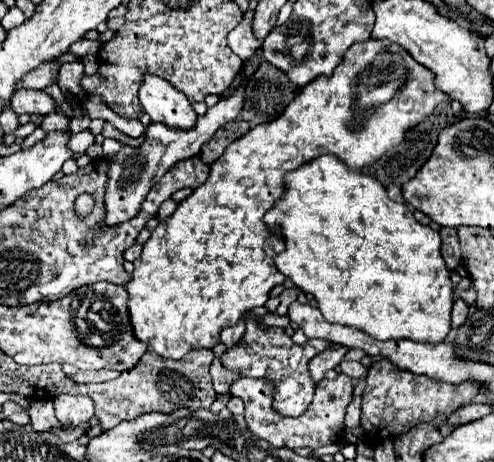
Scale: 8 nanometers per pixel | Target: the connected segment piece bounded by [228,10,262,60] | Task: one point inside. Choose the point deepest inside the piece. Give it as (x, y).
(242, 41)

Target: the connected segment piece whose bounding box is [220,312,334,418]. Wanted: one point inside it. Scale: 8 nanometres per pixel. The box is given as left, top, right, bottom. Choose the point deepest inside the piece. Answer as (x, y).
(265, 352)

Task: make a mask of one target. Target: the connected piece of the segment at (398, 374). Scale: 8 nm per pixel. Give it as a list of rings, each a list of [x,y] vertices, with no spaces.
[[[388,360],[376,362],[368,376],[366,376],[366,388],[362,394],[362,418],[360,426],[364,426],[374,438],[392,438],[408,432],[412,426],[418,426],[422,422],[428,422],[436,428],[446,426],[446,420],[450,414],[454,414],[458,408],[470,403],[470,382],[464,382],[460,386],[454,384],[436,384],[434,380],[426,376],[416,376],[406,370],[400,370],[392,366]]]

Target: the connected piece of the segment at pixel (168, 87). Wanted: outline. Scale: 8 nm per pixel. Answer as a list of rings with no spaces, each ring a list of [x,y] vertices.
[[[144,74],[138,98],[154,122],[164,122],[170,128],[192,128],[198,118],[190,100],[170,82],[154,74]]]

